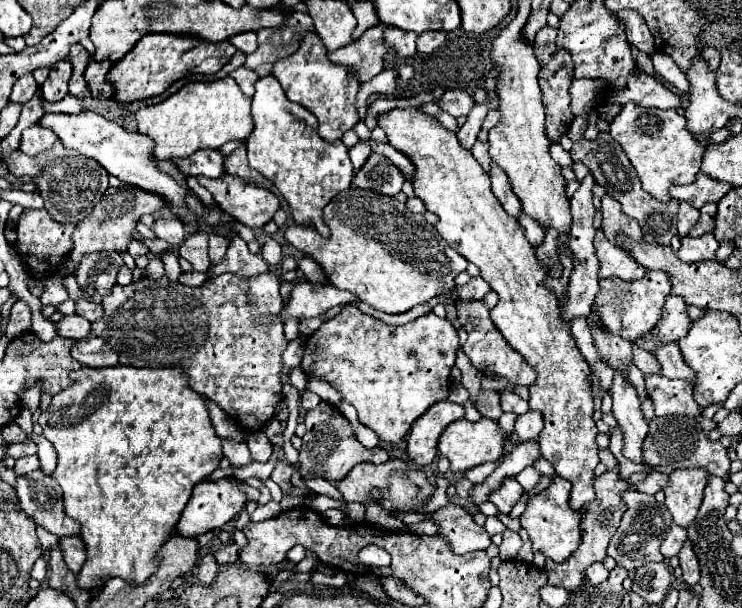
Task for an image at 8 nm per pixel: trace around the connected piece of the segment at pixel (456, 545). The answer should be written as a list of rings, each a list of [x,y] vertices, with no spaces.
[[[447,504],[439,508],[433,514],[433,522],[439,526],[439,536],[451,544],[451,550],[455,554],[467,554],[475,550],[487,550],[491,544],[491,538],[487,532],[471,520],[471,514],[457,506],[457,504]]]

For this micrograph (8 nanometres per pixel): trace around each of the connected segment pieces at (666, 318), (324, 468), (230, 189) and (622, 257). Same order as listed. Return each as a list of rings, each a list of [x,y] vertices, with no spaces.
[[[667,296],[667,302],[663,306],[663,316],[659,320],[659,324],[655,326],[655,330],[647,332],[647,336],[635,340],[635,344],[651,354],[655,354],[655,350],[663,344],[669,342],[677,342],[679,338],[687,336],[691,326],[691,320],[687,316],[687,304],[681,296]]]
[[[321,402],[317,408],[309,410],[305,414],[305,426],[307,426],[307,434],[303,436],[303,450],[299,456],[299,474],[301,476],[321,476],[327,480],[343,480],[347,476],[347,472],[363,462],[363,460],[379,460],[379,462],[387,462],[387,452],[383,448],[365,448],[361,446],[361,442],[357,438],[353,438],[353,428],[349,424],[349,420],[339,412],[339,408],[335,408],[333,404]]]
[[[223,174],[215,180],[199,176],[199,182],[213,194],[219,208],[249,228],[265,226],[279,208],[279,200],[271,190],[255,188],[239,176]]]
[[[597,230],[595,248],[597,248],[597,258],[601,262],[601,270],[599,270],[601,278],[619,276],[623,280],[639,280],[647,272],[639,262],[635,262],[633,256],[629,256],[619,246],[611,244],[603,236],[603,230]]]

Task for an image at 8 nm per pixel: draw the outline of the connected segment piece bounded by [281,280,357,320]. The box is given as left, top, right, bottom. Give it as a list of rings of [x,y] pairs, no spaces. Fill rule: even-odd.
[[[297,282],[297,286],[293,288],[293,298],[291,302],[283,308],[281,312],[281,318],[289,318],[289,316],[295,316],[295,318],[313,318],[313,316],[321,316],[325,314],[327,310],[339,306],[339,304],[351,304],[355,302],[357,298],[351,294],[351,292],[345,292],[345,290],[337,290],[335,286],[327,284],[325,288],[323,286],[311,286],[309,282]]]

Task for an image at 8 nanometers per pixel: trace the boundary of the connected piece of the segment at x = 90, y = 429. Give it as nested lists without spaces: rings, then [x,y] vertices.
[[[124,365],[102,368],[81,366],[79,370],[73,370],[69,376],[71,376],[73,384],[53,396],[49,408],[39,416],[39,424],[43,428],[43,436],[53,444],[53,448],[57,452],[57,468],[51,476],[63,488],[65,514],[81,524],[81,538],[87,546],[87,562],[81,568],[81,572],[77,574],[77,584],[79,584],[79,588],[95,590],[105,576],[119,576],[125,582],[129,582],[131,586],[143,584],[157,570],[157,550],[171,538],[171,532],[173,532],[187,500],[191,498],[193,486],[207,480],[207,476],[219,466],[219,462],[223,458],[221,438],[215,434],[215,428],[209,418],[209,410],[205,406],[205,398],[189,388],[187,374],[183,372],[183,368],[151,370],[151,368],[135,368]]]

